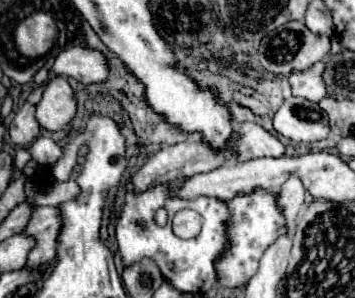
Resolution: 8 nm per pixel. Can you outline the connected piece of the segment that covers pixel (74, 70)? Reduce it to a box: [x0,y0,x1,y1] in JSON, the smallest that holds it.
[51,47,109,85]

